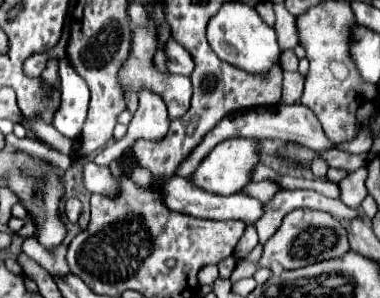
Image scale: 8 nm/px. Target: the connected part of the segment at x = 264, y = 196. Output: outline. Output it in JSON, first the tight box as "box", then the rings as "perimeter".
{"box":[242,181,280,203],"perimeter":[[[262,181],[262,183],[246,185],[242,191],[250,191],[250,195],[254,195],[256,199],[262,199],[266,203],[266,201],[270,201],[270,197],[274,197],[276,191],[280,191],[280,187],[274,181]]]}

